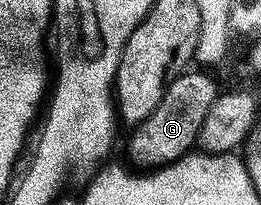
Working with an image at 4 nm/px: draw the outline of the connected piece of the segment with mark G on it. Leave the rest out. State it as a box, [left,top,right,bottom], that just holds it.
[131,71,221,171]

